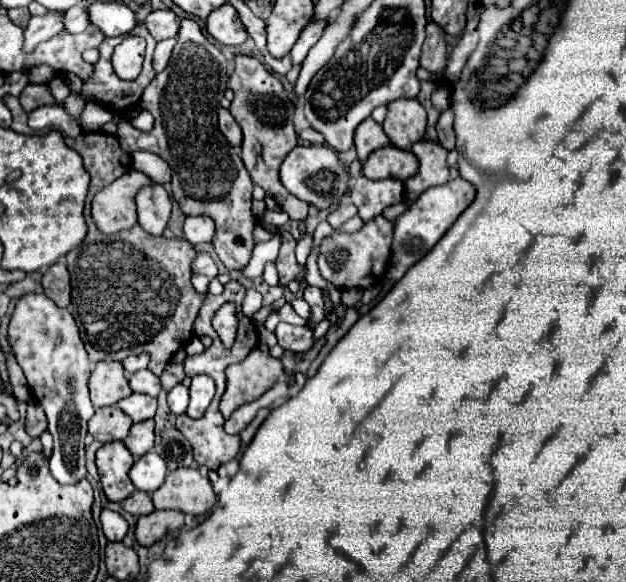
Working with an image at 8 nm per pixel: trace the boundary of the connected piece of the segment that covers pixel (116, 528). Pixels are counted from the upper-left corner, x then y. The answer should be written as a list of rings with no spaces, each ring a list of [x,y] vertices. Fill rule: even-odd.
[[[101,510],[101,526],[109,542],[121,542],[127,534],[127,520],[111,510]]]

